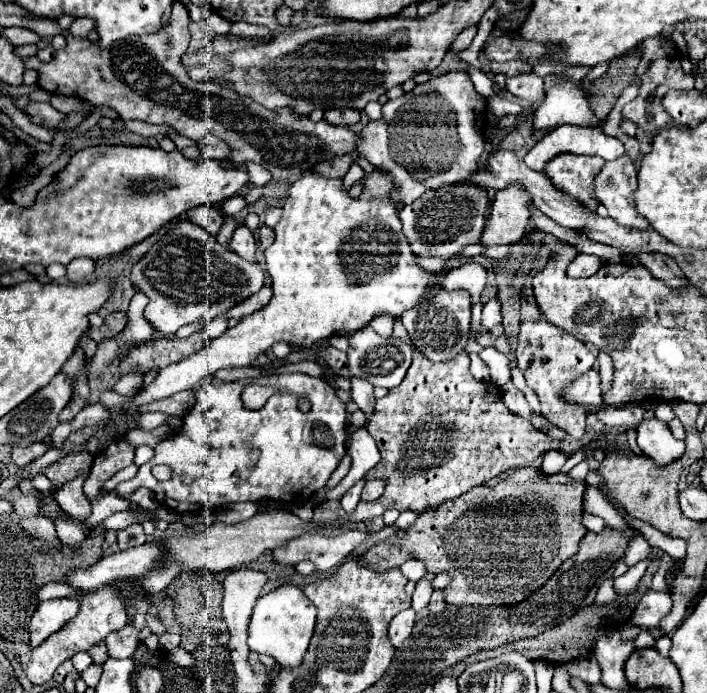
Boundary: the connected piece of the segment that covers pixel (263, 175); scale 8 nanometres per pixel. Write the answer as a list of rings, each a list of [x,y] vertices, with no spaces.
[[[248,161],[248,163],[244,163],[242,165],[244,167],[244,171],[248,173],[248,177],[250,177],[250,181],[254,183],[254,185],[266,185],[270,179],[272,179],[272,175],[268,173],[268,169],[264,169],[262,165],[252,165],[252,161]]]

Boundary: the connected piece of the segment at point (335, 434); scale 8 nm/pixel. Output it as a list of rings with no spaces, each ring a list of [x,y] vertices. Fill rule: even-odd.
[[[274,373],[232,383],[214,379],[196,393],[196,405],[184,415],[182,429],[162,439],[154,447],[154,457],[138,469],[134,479],[118,483],[114,493],[130,499],[136,489],[148,487],[154,491],[158,505],[172,507],[178,513],[262,499],[302,503],[308,501],[312,493],[326,487],[344,457],[344,431],[344,403],[324,377]],[[248,383],[274,389],[262,409],[246,409],[240,401],[240,393]],[[300,399],[310,403],[308,413],[300,411]],[[154,465],[168,465],[172,479],[156,481],[150,473]]]

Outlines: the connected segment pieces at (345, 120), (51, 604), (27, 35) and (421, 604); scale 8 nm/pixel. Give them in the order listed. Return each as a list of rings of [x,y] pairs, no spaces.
[[[328,109],[324,119],[332,125],[354,125],[360,121],[360,111],[356,109]]]
[[[64,597],[64,599],[50,599],[50,601],[42,601],[30,623],[28,623],[28,633],[30,633],[30,647],[40,645],[46,637],[50,637],[52,633],[56,633],[60,627],[64,627],[78,611],[80,601],[72,599],[72,597]]]
[[[8,27],[2,31],[2,35],[6,37],[6,41],[10,41],[12,45],[26,45],[26,43],[38,43],[40,37],[30,31],[30,29],[20,29],[20,27]]]
[[[420,579],[416,583],[416,591],[412,595],[412,609],[414,611],[424,609],[430,601],[430,595],[432,595],[432,581],[430,579]]]

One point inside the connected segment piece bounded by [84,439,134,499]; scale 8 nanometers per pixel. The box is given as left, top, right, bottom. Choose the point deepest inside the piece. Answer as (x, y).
(119, 455)

